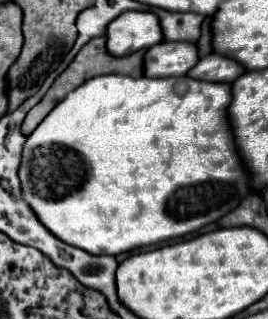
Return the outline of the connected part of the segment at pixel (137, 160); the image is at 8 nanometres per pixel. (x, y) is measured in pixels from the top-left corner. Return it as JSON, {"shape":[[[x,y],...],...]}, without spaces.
{"shape":[[[102,75],[94,77],[86,83],[82,83],[78,89],[74,89],[64,101],[60,101],[34,133],[26,137],[24,149],[22,149],[22,161],[18,169],[20,177],[20,189],[24,201],[30,205],[38,221],[54,233],[60,241],[66,241],[68,245],[74,245],[86,253],[92,255],[114,255],[114,253],[126,253],[138,247],[154,245],[158,241],[182,237],[186,233],[194,233],[196,229],[218,221],[226,213],[230,213],[244,197],[250,193],[248,187],[248,173],[242,167],[242,161],[238,157],[238,151],[232,141],[232,131],[228,125],[226,109],[230,105],[230,85],[222,83],[210,83],[210,81],[198,81],[190,77],[166,77],[166,79],[148,79],[148,77],[126,77],[126,75]]]}

